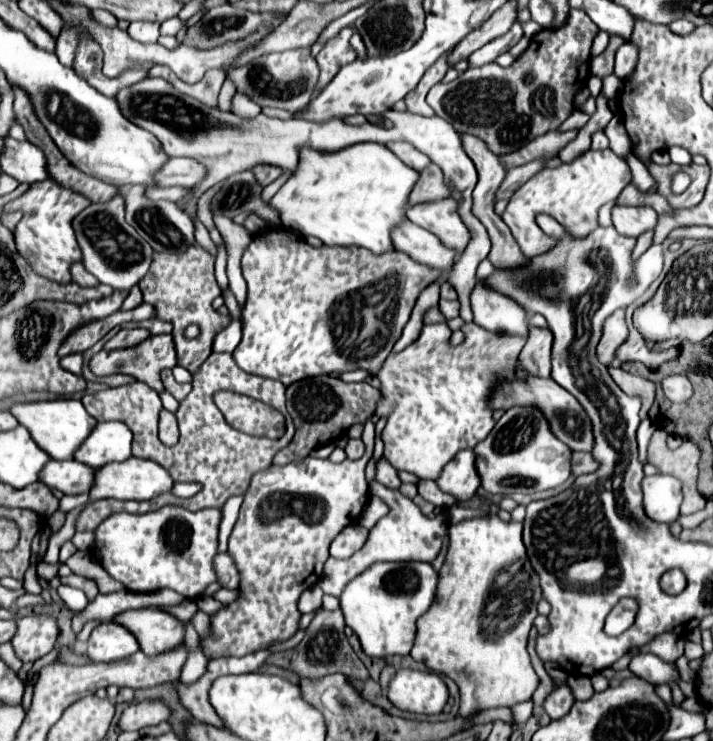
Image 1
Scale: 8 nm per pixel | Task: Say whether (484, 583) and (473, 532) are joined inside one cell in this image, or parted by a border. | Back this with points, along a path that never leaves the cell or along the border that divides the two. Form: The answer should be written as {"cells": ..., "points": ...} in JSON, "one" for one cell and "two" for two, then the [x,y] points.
{"cells":"one","points":[[477,558]]}

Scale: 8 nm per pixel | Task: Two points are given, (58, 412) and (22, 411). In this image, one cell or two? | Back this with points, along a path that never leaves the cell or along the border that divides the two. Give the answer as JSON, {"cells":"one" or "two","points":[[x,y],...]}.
{"cells":"one","points":[[40,410]]}

